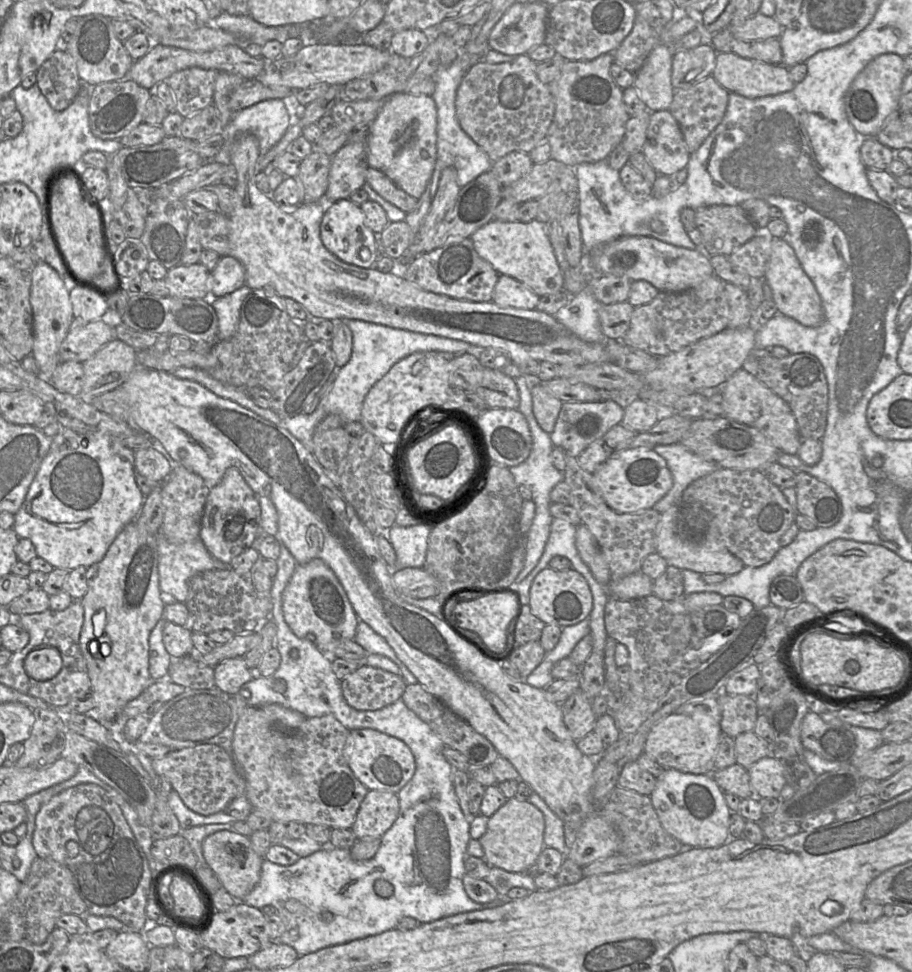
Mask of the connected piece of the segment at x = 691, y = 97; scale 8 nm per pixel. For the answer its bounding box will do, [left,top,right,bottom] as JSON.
[669,75,729,153]

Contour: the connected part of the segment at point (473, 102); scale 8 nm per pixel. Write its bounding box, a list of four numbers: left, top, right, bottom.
[456,54,555,162]

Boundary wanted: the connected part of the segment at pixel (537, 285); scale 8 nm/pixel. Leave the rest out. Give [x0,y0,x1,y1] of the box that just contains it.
[471,219,564,297]

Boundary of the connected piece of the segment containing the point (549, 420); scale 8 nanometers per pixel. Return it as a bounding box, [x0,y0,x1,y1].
[527,375,563,434]

